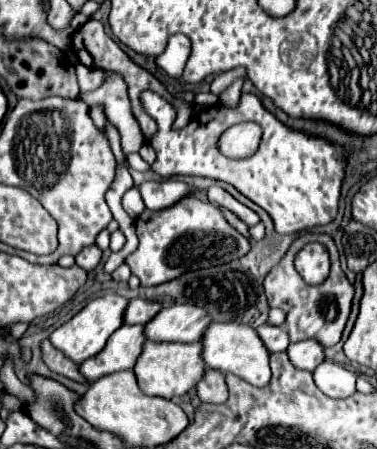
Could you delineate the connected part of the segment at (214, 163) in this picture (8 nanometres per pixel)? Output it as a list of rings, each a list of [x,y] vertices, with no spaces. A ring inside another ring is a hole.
[[[144,91],[140,93],[140,103],[144,113],[148,113],[158,123],[158,133],[148,139],[148,143],[158,155],[152,169],[162,177],[198,175],[226,181],[256,205],[260,205],[272,217],[278,233],[300,233],[334,221],[344,179],[344,151],[322,139],[304,139],[304,135],[290,131],[262,107],[256,95],[242,95],[240,105],[234,109],[222,105],[208,107],[206,111],[200,109],[182,131],[172,131],[176,111],[160,95]],[[242,121],[256,121],[264,129],[262,143],[252,157],[224,157],[216,149],[216,139],[222,131]]]

